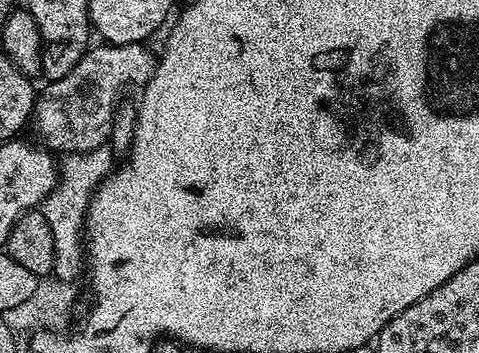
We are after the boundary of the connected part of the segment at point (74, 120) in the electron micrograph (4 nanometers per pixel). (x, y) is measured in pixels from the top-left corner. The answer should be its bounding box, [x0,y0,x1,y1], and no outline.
[35,43,157,153]

